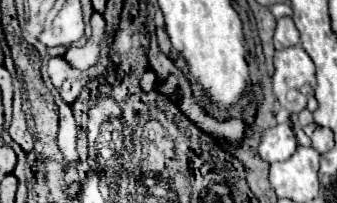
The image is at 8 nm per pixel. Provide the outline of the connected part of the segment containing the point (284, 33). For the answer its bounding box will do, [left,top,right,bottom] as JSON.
[274,17,300,49]

